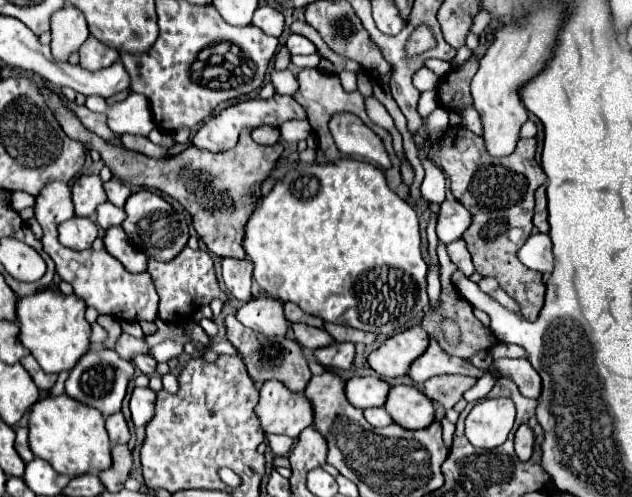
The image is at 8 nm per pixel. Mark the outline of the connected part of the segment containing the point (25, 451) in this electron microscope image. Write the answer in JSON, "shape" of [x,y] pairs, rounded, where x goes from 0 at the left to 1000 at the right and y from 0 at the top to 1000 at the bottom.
{"shape":[[[28,859],[25,863],[25,907],[28,915],[44,932],[54,924],[47,899],[44,899],[44,859]]]}

